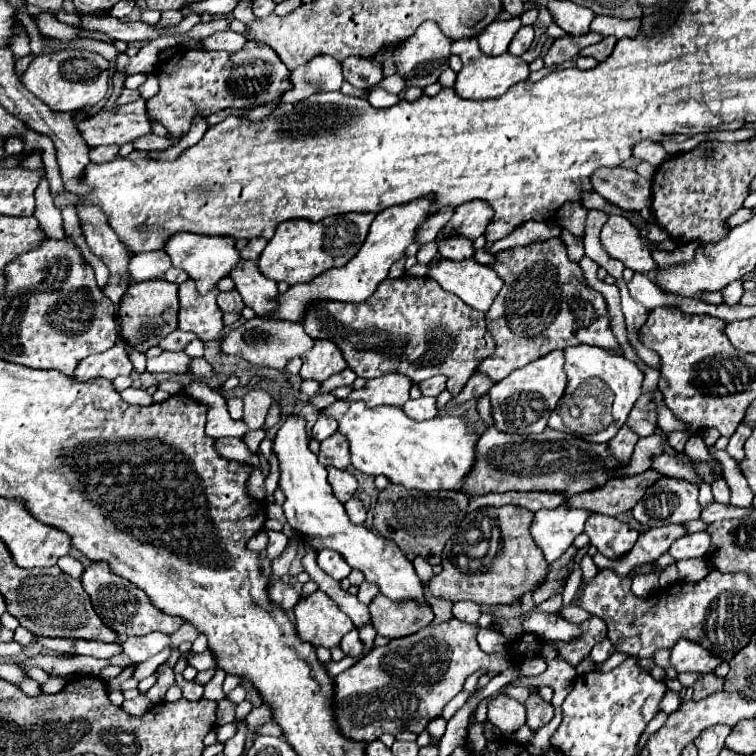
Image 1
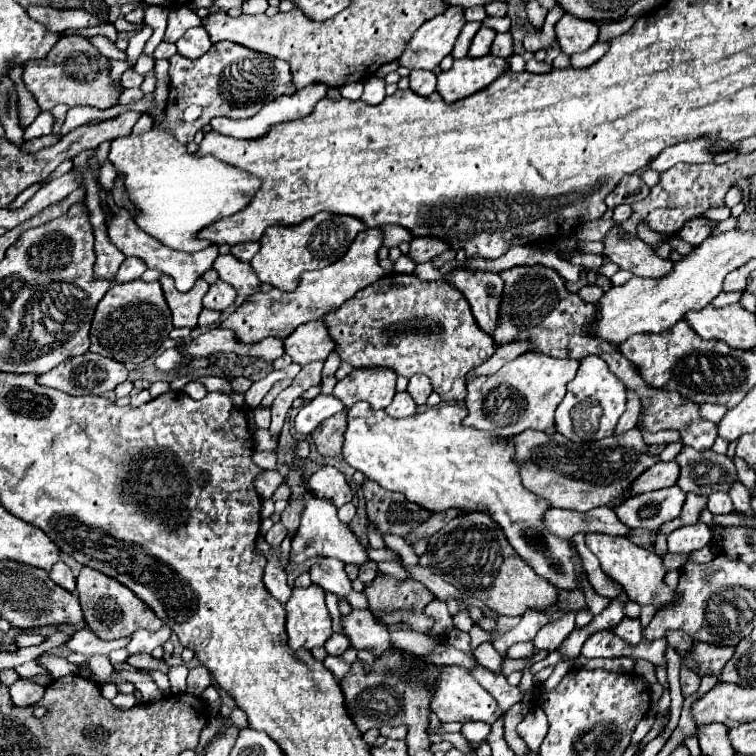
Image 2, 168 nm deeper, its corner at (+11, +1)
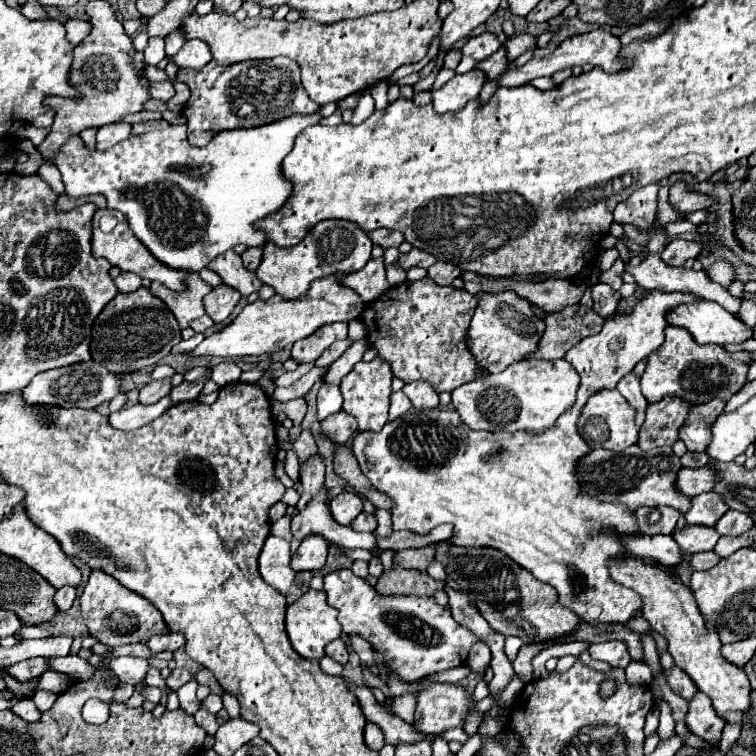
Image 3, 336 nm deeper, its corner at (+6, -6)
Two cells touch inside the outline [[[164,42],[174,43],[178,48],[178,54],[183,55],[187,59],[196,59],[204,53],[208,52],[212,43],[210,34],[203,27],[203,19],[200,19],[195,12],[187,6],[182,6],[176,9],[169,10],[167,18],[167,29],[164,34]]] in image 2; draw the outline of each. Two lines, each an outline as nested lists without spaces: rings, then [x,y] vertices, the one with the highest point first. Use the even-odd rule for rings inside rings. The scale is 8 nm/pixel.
[[[187,6],[169,10],[167,18],[167,29],[164,34],[164,42],[174,43],[184,35],[187,29],[196,26],[203,26],[203,19],[200,19],[195,12]]]
[[[196,26],[187,29],[184,35],[176,41],[177,53],[187,59],[196,59],[208,52],[212,44],[210,34],[206,31],[206,28]]]

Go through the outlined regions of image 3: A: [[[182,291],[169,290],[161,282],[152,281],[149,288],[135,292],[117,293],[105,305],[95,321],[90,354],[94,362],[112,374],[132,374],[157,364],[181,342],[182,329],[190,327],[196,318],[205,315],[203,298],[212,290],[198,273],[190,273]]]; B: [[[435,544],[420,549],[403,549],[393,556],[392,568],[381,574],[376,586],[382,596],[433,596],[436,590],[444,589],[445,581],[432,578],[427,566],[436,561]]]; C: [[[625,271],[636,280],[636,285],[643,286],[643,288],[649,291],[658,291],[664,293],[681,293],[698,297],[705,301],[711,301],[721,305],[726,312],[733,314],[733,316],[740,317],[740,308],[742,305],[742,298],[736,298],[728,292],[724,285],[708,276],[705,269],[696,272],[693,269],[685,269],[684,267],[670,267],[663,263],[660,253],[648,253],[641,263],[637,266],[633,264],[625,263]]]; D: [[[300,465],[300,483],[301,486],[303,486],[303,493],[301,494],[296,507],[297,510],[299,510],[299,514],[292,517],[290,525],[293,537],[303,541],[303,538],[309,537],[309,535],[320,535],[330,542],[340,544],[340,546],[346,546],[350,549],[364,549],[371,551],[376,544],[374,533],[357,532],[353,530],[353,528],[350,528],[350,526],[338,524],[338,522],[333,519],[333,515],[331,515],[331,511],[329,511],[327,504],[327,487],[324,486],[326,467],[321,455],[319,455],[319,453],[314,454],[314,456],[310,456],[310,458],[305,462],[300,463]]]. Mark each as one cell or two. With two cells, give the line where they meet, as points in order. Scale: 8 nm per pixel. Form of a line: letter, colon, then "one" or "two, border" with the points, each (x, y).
A: two, border (149, 288), (168, 307), (181, 329)
B: two, border (395, 565), (398, 564), (403, 567), (426, 571)
C: one
D: two, border (323, 484), (310, 498), (299, 511)

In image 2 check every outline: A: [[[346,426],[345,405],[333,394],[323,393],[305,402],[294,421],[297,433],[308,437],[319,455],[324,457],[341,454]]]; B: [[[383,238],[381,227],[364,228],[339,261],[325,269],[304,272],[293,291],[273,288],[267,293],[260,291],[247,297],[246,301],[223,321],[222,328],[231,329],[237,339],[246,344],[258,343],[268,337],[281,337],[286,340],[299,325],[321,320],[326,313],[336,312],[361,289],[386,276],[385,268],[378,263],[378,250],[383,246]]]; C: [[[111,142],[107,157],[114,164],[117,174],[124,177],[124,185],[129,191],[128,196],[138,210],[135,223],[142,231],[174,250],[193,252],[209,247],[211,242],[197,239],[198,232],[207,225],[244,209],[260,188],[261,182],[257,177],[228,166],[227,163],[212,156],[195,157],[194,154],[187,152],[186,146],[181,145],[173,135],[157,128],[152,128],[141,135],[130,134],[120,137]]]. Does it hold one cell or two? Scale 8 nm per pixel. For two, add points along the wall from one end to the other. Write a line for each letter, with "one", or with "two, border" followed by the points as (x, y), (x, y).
A: two, border (345, 409), (325, 419), (310, 434), (309, 438)
B: one
C: one

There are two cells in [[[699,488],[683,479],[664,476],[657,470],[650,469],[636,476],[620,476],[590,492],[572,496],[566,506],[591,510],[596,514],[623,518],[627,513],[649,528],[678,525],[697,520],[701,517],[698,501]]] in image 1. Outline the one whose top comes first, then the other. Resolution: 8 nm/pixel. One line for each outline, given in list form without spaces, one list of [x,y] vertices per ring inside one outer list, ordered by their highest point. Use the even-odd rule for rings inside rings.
[[[650,469],[636,476],[620,476],[590,492],[572,496],[566,506],[591,510],[596,514],[623,518],[643,498],[648,486],[653,486],[664,474]]]
[[[664,476],[653,486],[648,486],[643,498],[630,510],[632,517],[649,528],[678,525],[701,517],[698,501],[699,488],[683,479]]]

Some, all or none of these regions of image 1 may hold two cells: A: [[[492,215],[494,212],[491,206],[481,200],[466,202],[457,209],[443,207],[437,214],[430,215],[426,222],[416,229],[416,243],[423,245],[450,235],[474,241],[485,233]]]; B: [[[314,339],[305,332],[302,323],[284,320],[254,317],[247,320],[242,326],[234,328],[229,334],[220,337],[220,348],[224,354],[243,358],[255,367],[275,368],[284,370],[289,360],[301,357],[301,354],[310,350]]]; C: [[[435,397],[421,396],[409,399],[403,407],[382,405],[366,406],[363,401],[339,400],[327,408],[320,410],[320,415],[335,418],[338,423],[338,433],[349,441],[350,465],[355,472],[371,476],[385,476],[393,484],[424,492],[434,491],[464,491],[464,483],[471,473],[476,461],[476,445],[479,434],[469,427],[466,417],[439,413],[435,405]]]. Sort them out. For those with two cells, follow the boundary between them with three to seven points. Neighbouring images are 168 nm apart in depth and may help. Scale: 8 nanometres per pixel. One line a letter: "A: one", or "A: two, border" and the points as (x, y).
A: two, border (455, 209), (451, 217), (435, 236), (437, 239)
B: one
C: two, border (402, 407), (401, 409), (407, 415), (417, 420), (428, 419), (440, 413)

